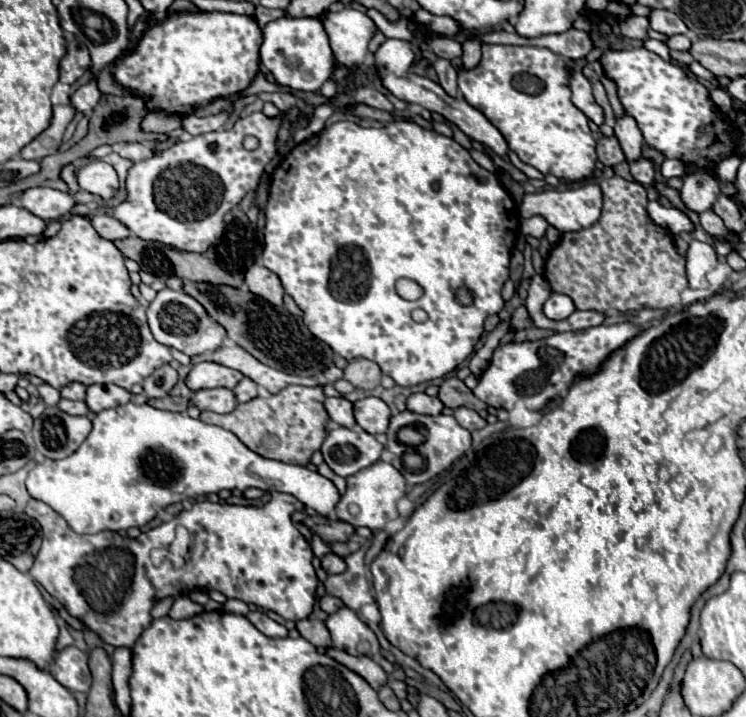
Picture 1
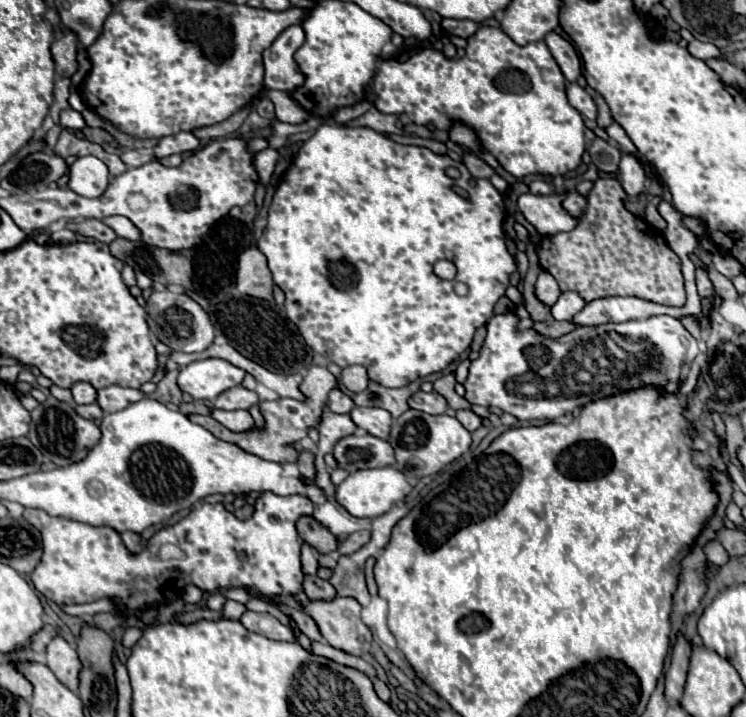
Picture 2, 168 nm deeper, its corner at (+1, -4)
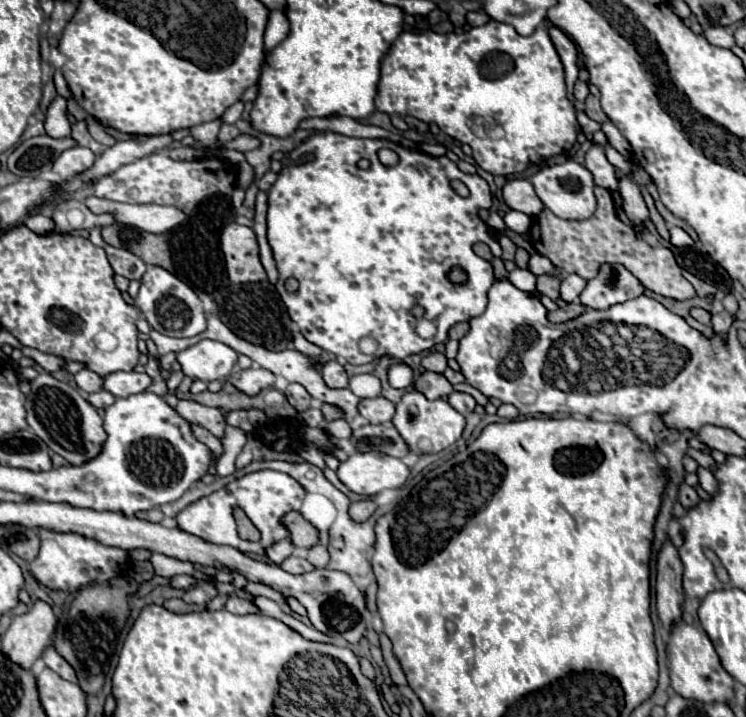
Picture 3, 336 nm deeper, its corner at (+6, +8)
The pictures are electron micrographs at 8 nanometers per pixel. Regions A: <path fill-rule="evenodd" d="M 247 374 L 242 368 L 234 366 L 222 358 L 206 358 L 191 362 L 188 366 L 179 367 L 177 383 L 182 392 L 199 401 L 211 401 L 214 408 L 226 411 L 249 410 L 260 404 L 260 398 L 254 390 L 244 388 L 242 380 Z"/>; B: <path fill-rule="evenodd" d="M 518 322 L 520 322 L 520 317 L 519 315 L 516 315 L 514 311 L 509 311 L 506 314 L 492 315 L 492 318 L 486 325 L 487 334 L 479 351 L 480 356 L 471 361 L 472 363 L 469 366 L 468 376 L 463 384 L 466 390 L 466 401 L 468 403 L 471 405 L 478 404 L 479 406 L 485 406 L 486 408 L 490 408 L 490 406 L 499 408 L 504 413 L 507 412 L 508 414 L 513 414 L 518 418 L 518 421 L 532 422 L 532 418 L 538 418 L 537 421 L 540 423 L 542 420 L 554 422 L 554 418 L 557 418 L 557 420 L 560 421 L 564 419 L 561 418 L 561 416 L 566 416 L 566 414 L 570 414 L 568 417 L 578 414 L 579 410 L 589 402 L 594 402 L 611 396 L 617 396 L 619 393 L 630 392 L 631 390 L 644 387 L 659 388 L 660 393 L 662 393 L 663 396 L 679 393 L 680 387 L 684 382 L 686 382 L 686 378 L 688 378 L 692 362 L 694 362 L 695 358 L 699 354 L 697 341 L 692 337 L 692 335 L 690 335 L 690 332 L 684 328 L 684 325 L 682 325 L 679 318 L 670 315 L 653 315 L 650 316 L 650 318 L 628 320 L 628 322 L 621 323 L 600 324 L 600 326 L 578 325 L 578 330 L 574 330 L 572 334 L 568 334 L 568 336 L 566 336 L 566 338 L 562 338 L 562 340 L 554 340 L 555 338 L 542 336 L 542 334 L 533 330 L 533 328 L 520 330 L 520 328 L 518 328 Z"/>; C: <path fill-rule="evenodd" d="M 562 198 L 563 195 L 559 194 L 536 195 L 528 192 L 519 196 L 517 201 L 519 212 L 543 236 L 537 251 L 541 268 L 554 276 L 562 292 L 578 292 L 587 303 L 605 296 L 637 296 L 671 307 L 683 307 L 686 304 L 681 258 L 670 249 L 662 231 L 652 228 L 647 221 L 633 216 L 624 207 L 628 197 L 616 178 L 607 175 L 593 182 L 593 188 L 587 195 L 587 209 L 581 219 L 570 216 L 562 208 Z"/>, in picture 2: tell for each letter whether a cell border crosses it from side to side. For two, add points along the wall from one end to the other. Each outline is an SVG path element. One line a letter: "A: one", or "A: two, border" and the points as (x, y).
A: two, border (240, 385), (234, 385), (225, 389), (211, 401)
B: one
C: two, border (579, 219), (571, 229), (557, 231), (543, 237)

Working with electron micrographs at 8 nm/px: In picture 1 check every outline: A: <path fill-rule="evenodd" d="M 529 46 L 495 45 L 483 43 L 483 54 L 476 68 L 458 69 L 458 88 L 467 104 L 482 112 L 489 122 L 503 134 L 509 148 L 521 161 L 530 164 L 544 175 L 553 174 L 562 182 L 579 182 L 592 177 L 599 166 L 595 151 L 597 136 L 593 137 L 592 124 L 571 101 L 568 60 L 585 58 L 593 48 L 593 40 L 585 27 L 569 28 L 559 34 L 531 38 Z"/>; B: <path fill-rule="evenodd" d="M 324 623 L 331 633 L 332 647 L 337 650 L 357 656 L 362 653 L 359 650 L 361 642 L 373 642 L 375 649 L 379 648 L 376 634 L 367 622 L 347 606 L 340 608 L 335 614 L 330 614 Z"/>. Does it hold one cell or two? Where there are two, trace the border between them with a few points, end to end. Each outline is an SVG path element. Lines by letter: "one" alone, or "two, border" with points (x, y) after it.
A: two, border (529, 46), (548, 47), (554, 53), (559, 53), (567, 60)
B: one

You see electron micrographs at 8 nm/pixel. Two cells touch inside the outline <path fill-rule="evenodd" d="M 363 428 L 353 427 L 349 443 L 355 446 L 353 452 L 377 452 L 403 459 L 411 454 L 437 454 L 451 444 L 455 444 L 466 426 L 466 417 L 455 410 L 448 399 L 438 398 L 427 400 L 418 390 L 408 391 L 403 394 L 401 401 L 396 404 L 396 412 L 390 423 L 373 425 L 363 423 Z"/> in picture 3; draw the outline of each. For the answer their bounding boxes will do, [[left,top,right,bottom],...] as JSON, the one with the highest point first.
[[391,390,466,456],[349,423,410,459]]

